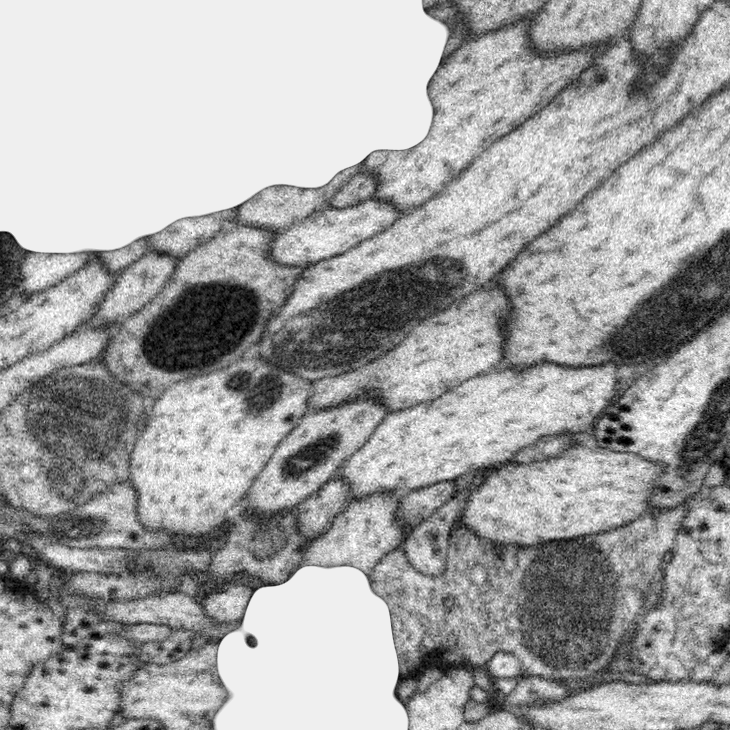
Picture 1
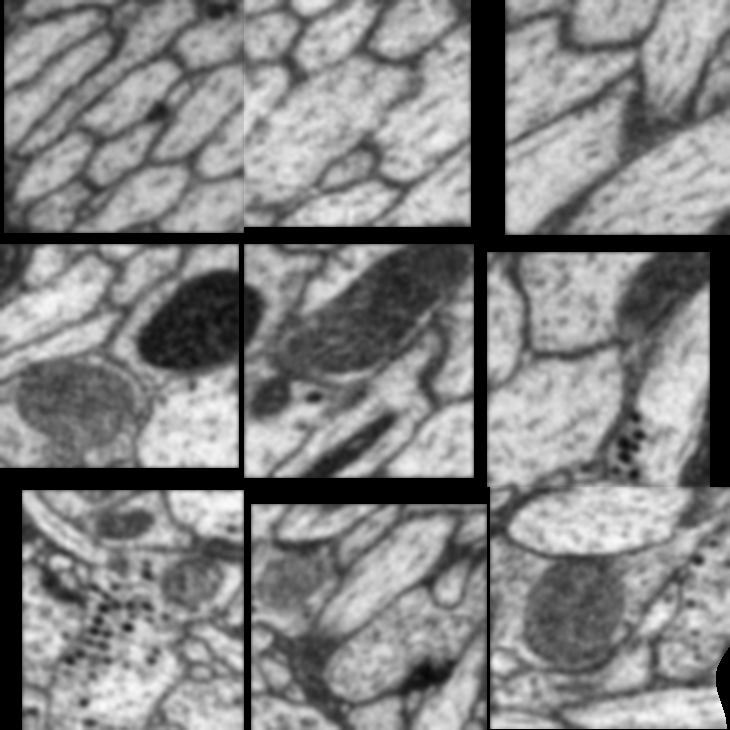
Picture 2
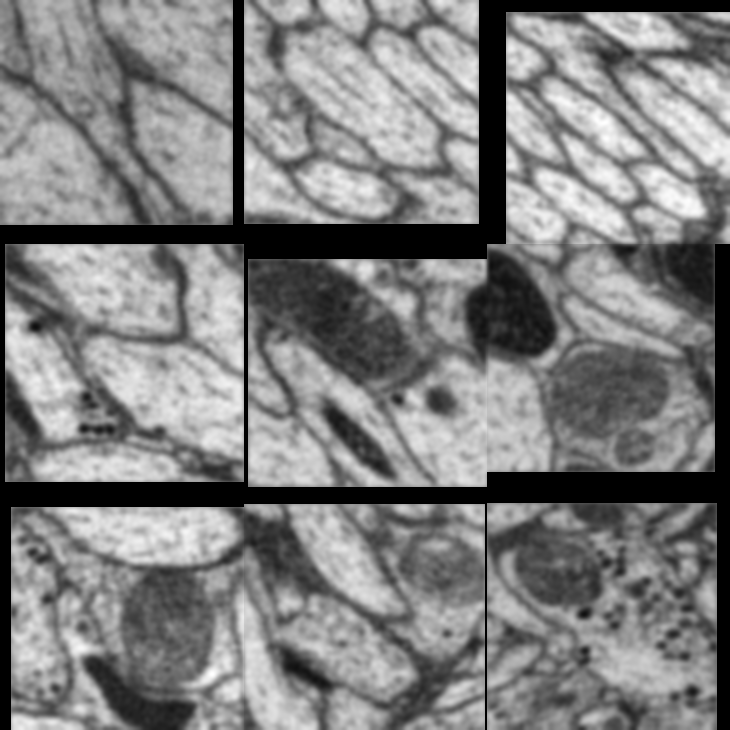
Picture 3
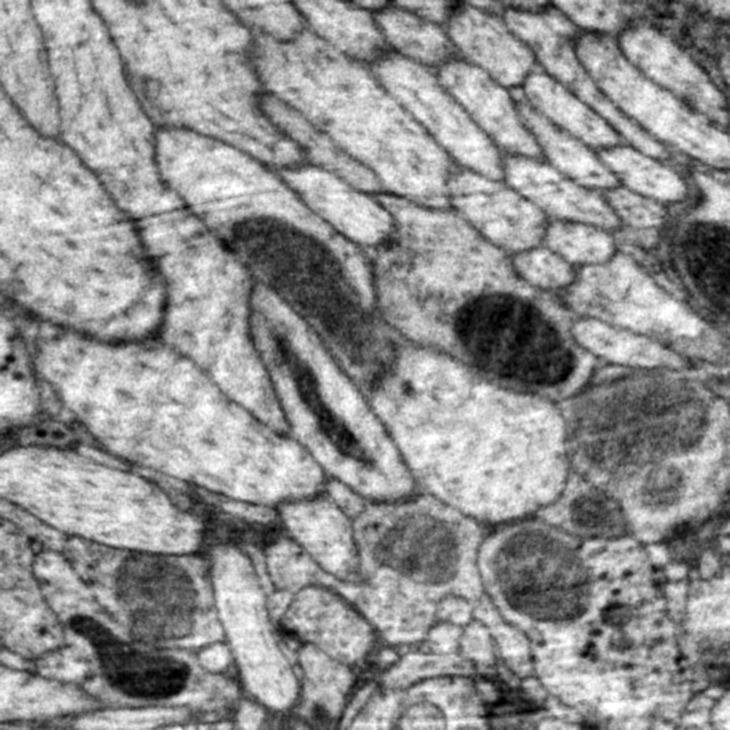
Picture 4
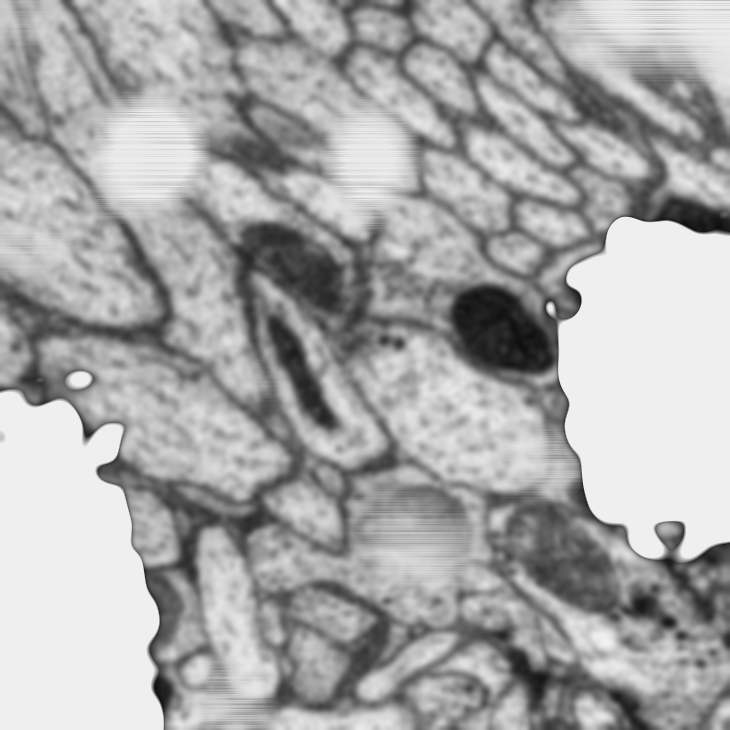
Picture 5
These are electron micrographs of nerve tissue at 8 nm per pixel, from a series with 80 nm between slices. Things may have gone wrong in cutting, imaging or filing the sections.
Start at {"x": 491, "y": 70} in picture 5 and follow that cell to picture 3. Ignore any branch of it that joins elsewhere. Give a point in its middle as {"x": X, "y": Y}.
{"x": 588, "y": 118}

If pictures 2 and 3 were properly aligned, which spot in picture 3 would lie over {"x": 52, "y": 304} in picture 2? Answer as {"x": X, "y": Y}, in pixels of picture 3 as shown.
{"x": 635, "y": 294}

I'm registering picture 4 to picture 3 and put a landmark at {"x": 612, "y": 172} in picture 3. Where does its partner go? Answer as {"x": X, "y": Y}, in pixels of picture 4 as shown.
{"x": 602, "y": 165}

